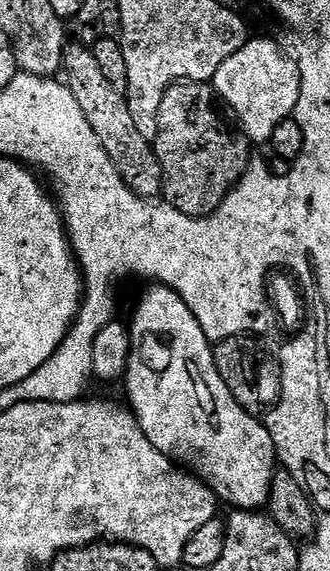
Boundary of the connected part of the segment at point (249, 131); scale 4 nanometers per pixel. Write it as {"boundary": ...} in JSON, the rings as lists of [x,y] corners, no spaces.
{"boundary":[[[250,39],[219,71],[215,71],[212,82],[214,94],[221,97],[237,112],[237,121],[242,125],[244,136],[250,142],[269,143],[272,132],[279,123],[294,116],[301,98],[301,70],[273,41]]]}

